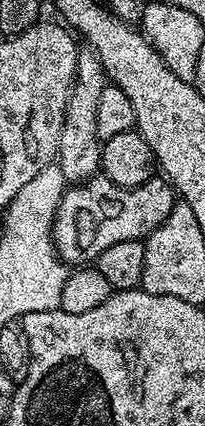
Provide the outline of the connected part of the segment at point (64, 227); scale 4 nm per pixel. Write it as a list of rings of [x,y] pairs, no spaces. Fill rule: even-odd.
[[[102,174],[91,176],[86,181],[73,183],[65,187],[64,197],[56,211],[56,217],[52,223],[52,241],[56,247],[56,254],[69,266],[88,266],[96,261],[102,250],[109,246],[115,246],[118,242],[130,242],[131,240],[144,240],[154,229],[162,226],[166,218],[170,218],[170,210],[178,202],[178,193],[163,175],[153,175],[151,180],[142,182],[142,186],[127,188],[110,182]]]

